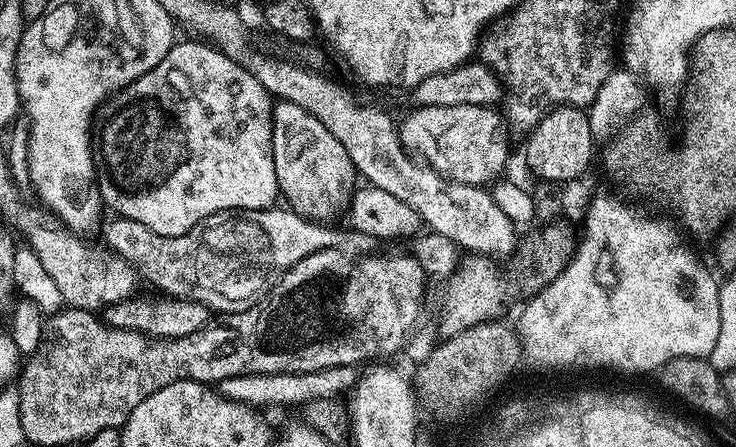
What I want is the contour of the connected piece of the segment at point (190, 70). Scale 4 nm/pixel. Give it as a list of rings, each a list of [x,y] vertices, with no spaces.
[[[185,39],[185,44],[180,42],[173,43],[172,49],[146,74],[142,74],[143,80],[156,80],[152,84],[152,100],[156,100],[156,108],[160,108],[160,140],[128,140],[128,148],[116,148],[128,164],[136,164],[136,188],[128,192],[132,196],[132,208],[136,212],[127,212],[123,219],[138,222],[141,228],[148,228],[152,231],[153,236],[178,236],[186,235],[200,220],[206,219],[215,212],[226,211],[228,209],[271,209],[278,198],[278,189],[276,187],[276,171],[274,170],[274,151],[272,146],[272,110],[274,100],[267,89],[260,84],[258,78],[252,76],[242,65],[236,64],[227,54],[213,48],[211,45],[203,42],[197,42],[195,39]]]

